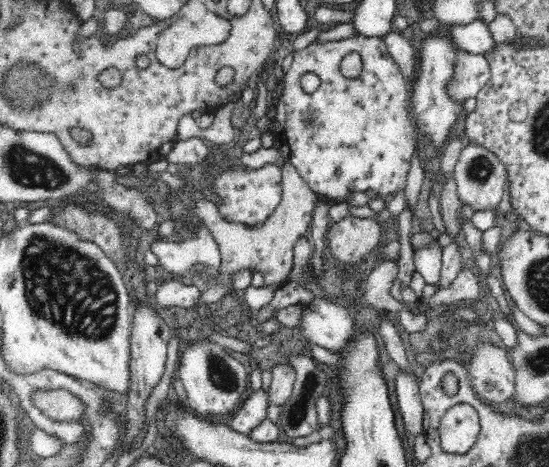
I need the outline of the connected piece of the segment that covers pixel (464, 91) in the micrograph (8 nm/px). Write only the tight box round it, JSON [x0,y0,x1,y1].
[447,50,491,104]

